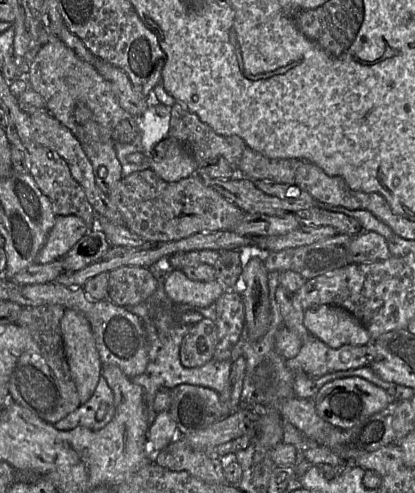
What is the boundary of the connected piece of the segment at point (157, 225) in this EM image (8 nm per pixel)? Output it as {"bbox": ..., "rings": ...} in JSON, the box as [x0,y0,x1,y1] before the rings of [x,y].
{"bbox":[107,168,245,242],"rings":[[[150,168],[139,170],[122,177],[107,196],[123,215],[125,226],[148,242],[180,239],[202,231],[231,229],[245,215],[236,204],[207,185],[198,173],[169,182]]]}

